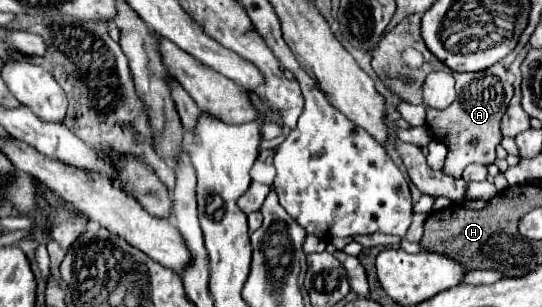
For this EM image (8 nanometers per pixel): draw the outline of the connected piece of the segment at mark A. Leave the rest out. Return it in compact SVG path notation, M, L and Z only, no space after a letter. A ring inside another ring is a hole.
M494 64L482 72L470 72L470 74L450 72L450 74L454 74L454 78L456 78L458 98L452 106L448 106L444 110L426 108L426 124L432 132L432 136L442 140L448 146L444 172L454 178L460 178L468 164L486 164L488 166L494 162L496 146L502 140L500 120L514 96L514 86L508 80L506 68L502 64ZM502 90L504 90L504 104L502 104ZM472 140L476 140L476 146L470 146Z

